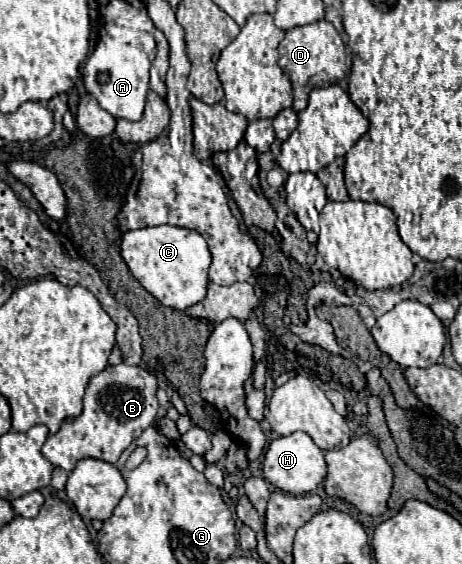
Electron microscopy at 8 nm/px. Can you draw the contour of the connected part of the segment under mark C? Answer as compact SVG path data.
M173 225L127 231L123 233L121 255L133 277L167 307L185 311L187 307L203 301L207 295L207 271L211 265L211 253L207 241L197 231Z

